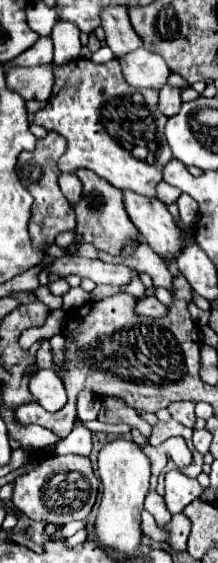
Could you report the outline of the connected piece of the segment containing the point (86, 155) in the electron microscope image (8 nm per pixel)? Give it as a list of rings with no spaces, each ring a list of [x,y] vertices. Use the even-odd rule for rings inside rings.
[[[76,59],[64,65],[50,63],[50,67],[56,75],[54,91],[48,105],[34,115],[34,123],[46,127],[48,131],[56,131],[66,139],[66,151],[58,159],[58,169],[62,173],[72,173],[84,167],[106,179],[116,189],[128,189],[138,195],[156,199],[156,185],[162,181],[162,167],[168,165],[170,159],[174,159],[164,137],[164,125],[168,119],[158,111],[158,91],[132,89],[124,81],[118,59],[112,59],[104,65]]]

